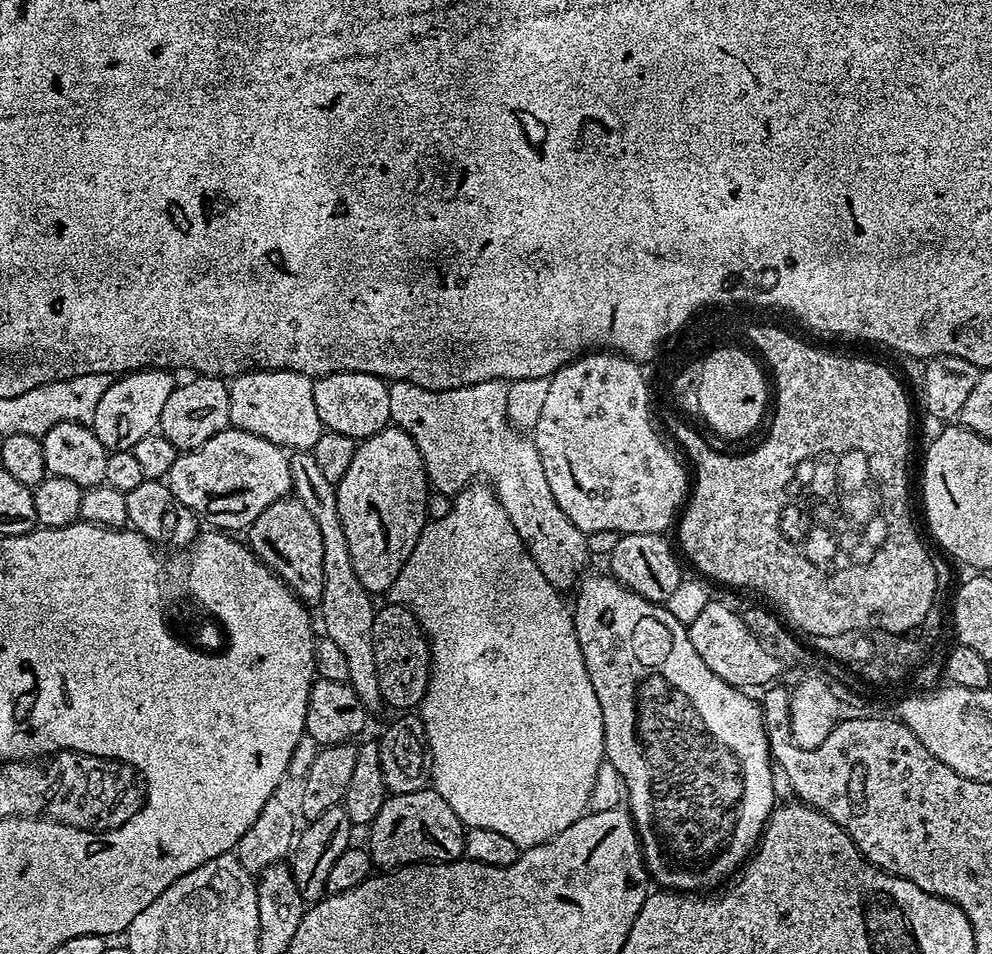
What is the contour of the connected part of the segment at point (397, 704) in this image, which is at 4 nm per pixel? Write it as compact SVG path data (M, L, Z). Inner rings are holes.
M388 602L374 618L374 662L378 666L378 686L384 695L384 704L392 708L412 710L424 699L428 676L432 673L432 650L412 609L399 602Z

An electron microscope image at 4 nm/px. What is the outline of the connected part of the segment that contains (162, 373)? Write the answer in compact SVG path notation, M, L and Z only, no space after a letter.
M146 367L113 379L106 394L102 394L98 410L94 410L94 418L90 421L94 434L98 434L98 442L102 442L109 452L126 452L132 450L146 435L155 433L160 427L162 405L166 398L170 398L178 383L177 377L172 376L175 375L167 368Z

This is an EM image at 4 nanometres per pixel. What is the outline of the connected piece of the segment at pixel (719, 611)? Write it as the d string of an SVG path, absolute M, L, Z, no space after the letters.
M716 598L709 599L702 614L698 614L698 618L694 618L694 622L687 626L688 637L698 658L702 658L702 662L706 662L706 666L710 666L718 678L738 689L763 689L771 685L775 681L772 679L782 671L780 660L774 658L774 654L770 654L770 650L766 650L766 646L762 646L762 642L750 632L743 615Z

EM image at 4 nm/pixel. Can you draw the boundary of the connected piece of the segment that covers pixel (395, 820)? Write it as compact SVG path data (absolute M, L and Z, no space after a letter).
M425 786L410 794L389 795L367 829L366 847L373 865L380 870L395 870L419 862L447 862L464 856L466 825L450 810L446 798Z

